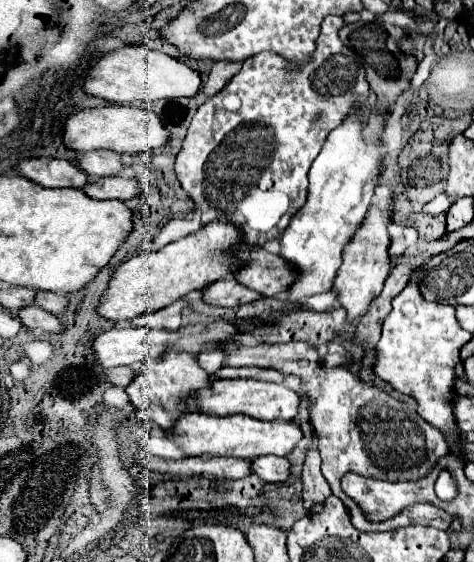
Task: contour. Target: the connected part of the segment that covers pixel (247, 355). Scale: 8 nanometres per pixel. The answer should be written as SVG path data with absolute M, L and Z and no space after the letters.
M288 342L288 344L260 344L254 348L244 348L244 346L228 346L228 348L218 348L224 354L224 362L222 366L258 366L258 368L276 368L276 372L280 374L296 374L302 378L304 384L304 392L308 394L310 400L310 422L316 428L318 436L320 436L320 456L322 456L322 474L328 480L334 496L338 496L344 506L350 510L352 514L352 524L358 530L366 530L366 532L382 532L382 530L392 530L398 526L410 526L410 524L422 524L422 526L432 526L432 528L440 528L440 530L448 530L452 518L444 512L438 510L432 504L412 504L408 508L404 508L404 512L400 512L398 516L394 516L392 520L386 522L370 522L362 512L360 506L340 488L340 480L346 472L356 472L360 476L366 478L380 478L380 480L392 480L392 482L410 482L410 480L420 480L426 474L430 474L432 466L448 454L448 442L444 440L442 432L432 428L424 418L420 418L414 410L410 410L406 404L398 402L396 398L376 390L372 384L362 382L360 378L352 376L344 366L338 368L324 368L318 366L318 350L306 342Z

